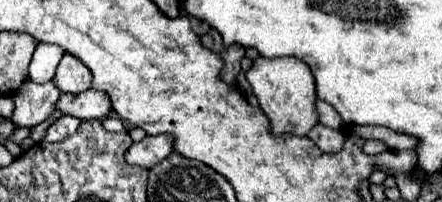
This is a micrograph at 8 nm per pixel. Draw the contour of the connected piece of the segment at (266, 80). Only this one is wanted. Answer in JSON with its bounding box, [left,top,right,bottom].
[246,58,318,136]

